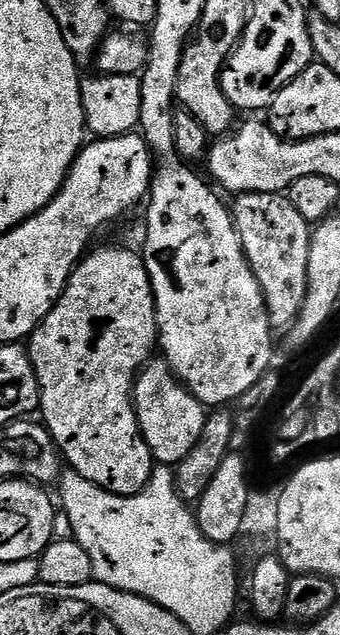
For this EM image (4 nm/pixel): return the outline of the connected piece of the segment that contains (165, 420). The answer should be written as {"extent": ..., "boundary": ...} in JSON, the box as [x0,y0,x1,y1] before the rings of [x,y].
{"extent":[134,363,208,466],"boundary":[[[147,363],[134,381],[134,413],[138,415],[138,425],[142,431],[142,437],[148,450],[154,455],[155,461],[160,464],[177,466],[184,458],[188,458],[188,454],[194,449],[196,442],[200,442],[202,431],[206,425],[208,408],[186,389],[186,385],[175,376],[169,364],[154,363]]]}

